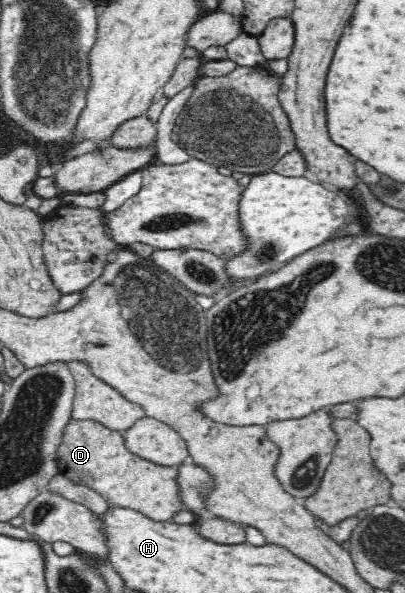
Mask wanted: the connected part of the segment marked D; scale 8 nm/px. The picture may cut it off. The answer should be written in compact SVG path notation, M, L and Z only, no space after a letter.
M90 420L71 421L64 427L57 448L58 471L75 482L89 486L102 495L109 504L137 510L155 521L171 522L173 517L186 509L177 482L179 469L151 463L133 455L124 444L124 436L101 423Z

